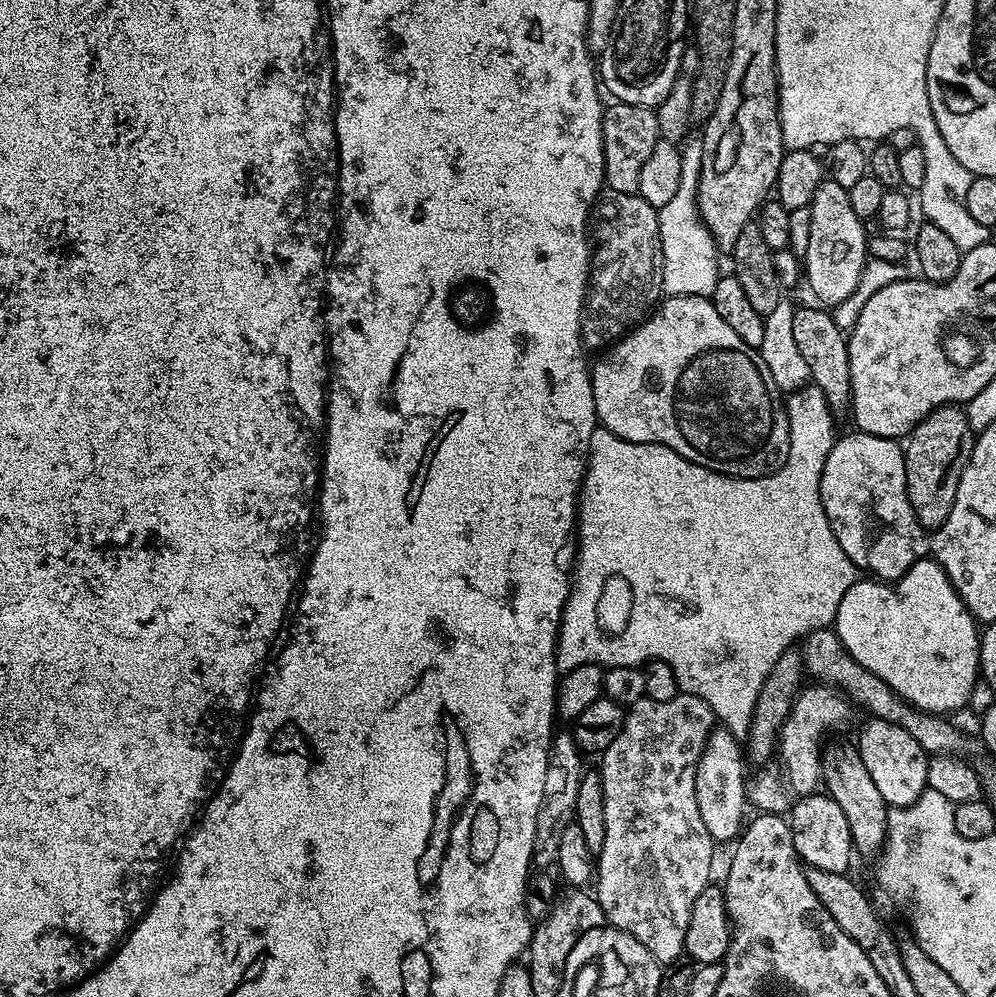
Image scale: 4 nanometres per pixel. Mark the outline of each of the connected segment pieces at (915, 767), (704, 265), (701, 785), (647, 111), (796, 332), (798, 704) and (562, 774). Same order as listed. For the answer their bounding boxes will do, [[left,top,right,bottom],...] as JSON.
[[858,719,930,808],[658,194,722,297],[695,726,748,843],[602,102,660,195],[790,307,852,413],[778,682,854,797],[532,729,584,870]]

